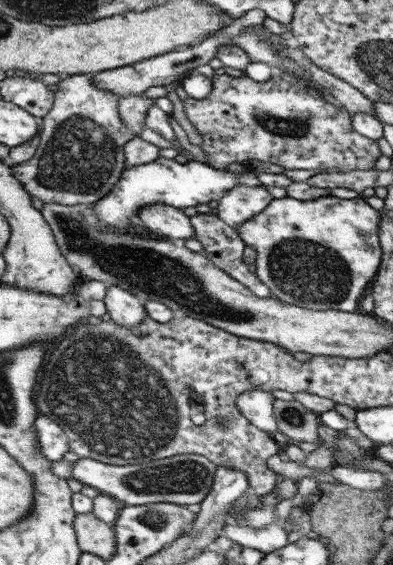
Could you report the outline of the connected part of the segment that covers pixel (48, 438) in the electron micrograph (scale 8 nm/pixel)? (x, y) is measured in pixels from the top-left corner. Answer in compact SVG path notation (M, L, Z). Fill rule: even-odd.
M38 415L33 424L42 455L50 461L67 458L69 445L62 428L47 415Z

